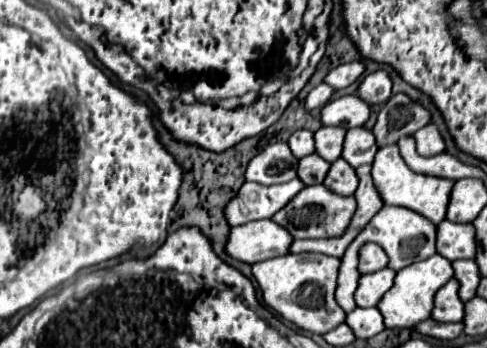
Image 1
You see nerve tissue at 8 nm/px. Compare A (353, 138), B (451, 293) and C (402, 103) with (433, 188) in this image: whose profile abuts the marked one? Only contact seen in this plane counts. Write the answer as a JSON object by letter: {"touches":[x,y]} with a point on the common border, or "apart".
{"A":{"touches":[375,155]},"B":"apart","C":{"touches":[387,144]}}

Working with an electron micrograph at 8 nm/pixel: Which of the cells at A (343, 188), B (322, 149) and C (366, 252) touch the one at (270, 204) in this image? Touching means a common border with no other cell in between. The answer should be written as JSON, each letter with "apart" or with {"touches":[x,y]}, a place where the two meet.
{"A":"apart","B":"apart","C":"apart"}

